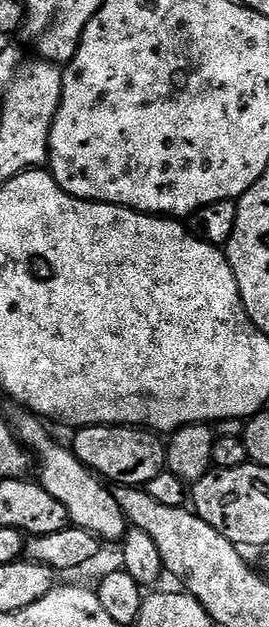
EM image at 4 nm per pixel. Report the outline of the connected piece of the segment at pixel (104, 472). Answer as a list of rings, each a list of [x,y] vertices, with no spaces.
[[[86,425],[74,433],[77,434],[71,440],[73,454],[98,477],[113,485],[145,487],[148,481],[166,472],[165,445],[156,432],[141,427]]]

